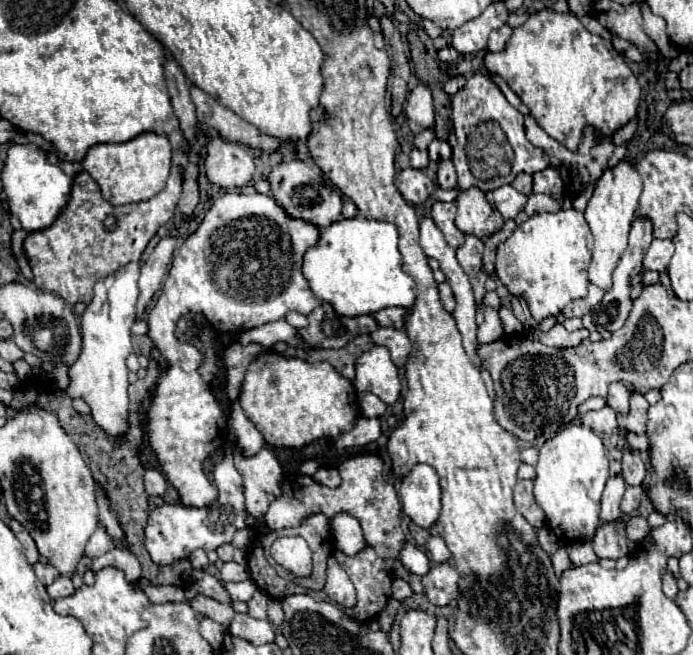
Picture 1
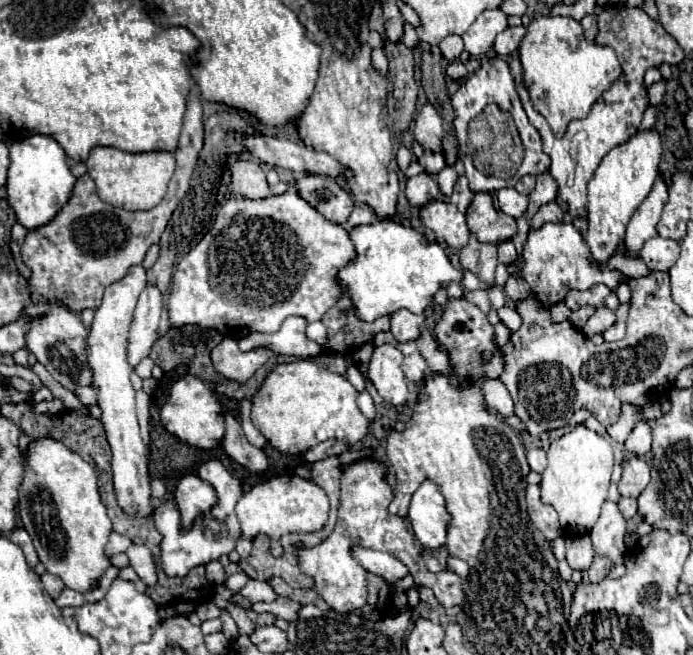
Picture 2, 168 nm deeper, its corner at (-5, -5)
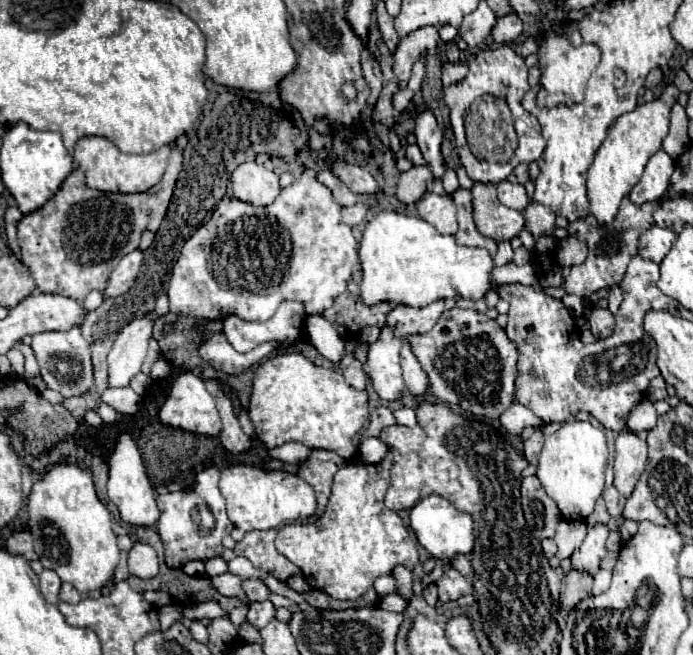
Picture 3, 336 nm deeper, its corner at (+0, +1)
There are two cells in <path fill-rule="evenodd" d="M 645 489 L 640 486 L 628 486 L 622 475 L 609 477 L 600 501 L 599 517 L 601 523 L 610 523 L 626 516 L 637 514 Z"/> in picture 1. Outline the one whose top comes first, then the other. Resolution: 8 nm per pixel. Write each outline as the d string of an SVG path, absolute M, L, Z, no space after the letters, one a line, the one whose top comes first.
M617 474L617 476L609 477L600 501L601 523L610 523L625 518L623 512L620 511L620 502L626 488L622 475Z
M628 486L620 502L620 511L624 517L637 514L645 489L640 486Z

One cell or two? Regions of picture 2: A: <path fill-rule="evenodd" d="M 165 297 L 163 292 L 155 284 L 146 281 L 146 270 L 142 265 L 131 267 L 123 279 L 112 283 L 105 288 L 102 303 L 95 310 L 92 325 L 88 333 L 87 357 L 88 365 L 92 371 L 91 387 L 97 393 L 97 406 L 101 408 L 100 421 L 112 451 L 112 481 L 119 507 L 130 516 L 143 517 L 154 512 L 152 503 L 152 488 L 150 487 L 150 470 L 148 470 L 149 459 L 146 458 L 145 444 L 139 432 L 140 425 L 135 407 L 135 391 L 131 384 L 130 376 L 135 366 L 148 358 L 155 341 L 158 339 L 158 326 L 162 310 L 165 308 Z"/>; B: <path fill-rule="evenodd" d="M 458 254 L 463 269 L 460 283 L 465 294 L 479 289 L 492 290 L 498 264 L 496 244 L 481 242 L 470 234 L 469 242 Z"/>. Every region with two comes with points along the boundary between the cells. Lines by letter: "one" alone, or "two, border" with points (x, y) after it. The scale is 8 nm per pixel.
A: two, border (148, 284), (138, 294), (128, 331), (127, 361), (133, 368)
B: two, border (463, 269), (470, 270), (480, 279), (492, 285)

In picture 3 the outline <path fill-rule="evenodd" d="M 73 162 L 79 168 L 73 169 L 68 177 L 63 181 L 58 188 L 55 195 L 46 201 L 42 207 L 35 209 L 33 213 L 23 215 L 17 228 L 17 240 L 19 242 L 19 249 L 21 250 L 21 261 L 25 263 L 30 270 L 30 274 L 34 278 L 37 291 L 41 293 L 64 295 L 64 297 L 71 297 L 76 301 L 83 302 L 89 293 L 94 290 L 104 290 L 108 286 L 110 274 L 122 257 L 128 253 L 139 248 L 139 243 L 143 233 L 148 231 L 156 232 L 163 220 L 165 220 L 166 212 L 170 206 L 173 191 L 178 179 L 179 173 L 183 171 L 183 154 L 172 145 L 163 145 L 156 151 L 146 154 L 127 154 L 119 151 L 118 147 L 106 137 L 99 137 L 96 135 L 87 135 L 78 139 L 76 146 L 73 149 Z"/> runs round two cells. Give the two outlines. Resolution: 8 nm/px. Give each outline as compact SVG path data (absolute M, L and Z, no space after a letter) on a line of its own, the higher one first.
M87 135L78 139L73 149L73 162L85 175L85 182L91 189L111 193L142 193L154 187L164 176L169 162L172 145L163 145L146 154L127 154L106 137Z
M172 146L169 162L167 163L164 176L161 181L154 185L154 187L148 189L148 191L144 191L142 193L111 193L91 189L90 186L86 185L84 172L82 172L80 168L73 169L71 173L68 174L68 177L66 177L63 181L62 185L60 185L56 194L53 195L49 201L46 201L46 204L42 205L42 207L38 209L35 209L33 213L23 215L23 218L20 220L17 228L17 240L19 242L19 249L21 250L21 261L23 261L23 263L27 265L28 270L30 270L30 274L32 274L32 277L34 278L37 291L41 293L64 295L64 297L71 297L72 299L76 299L76 301L83 302L87 295L92 291L106 289L110 279L110 274L114 268L118 266L118 262L121 261L121 258L139 248L139 243L143 233L147 230L153 232L158 231L161 223L165 220L166 212L168 211L168 207L170 206L173 197L176 181L179 173L183 171L183 154L184 152L177 150L174 146Z

